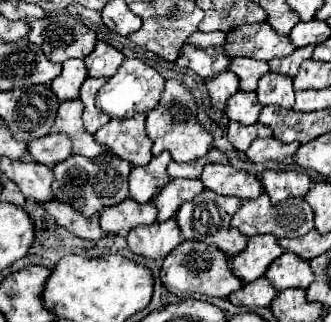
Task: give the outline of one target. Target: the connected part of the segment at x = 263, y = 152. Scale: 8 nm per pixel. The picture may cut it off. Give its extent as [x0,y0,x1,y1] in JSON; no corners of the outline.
[246,137,300,169]

